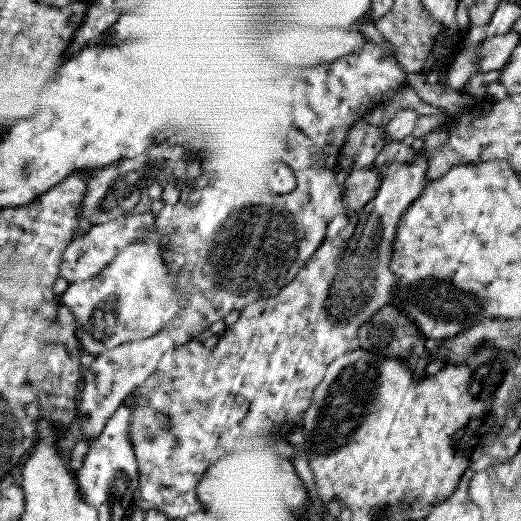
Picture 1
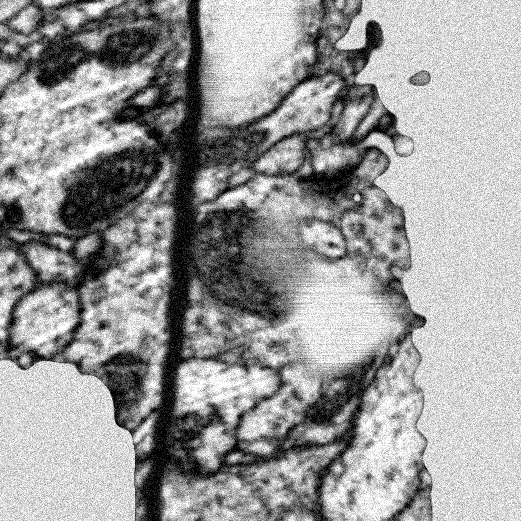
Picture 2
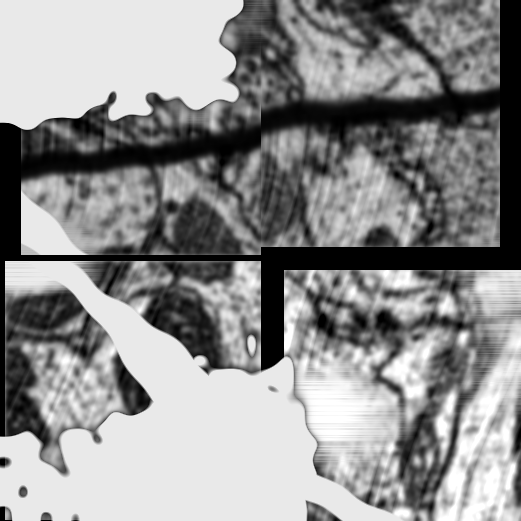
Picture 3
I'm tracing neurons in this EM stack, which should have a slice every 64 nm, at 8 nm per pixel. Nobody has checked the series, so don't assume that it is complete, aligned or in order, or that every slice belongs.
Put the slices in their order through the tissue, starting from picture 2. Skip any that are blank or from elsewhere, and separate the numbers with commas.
2, 1, 3

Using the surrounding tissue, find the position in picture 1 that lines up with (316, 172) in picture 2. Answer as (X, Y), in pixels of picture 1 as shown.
(340, 166)

